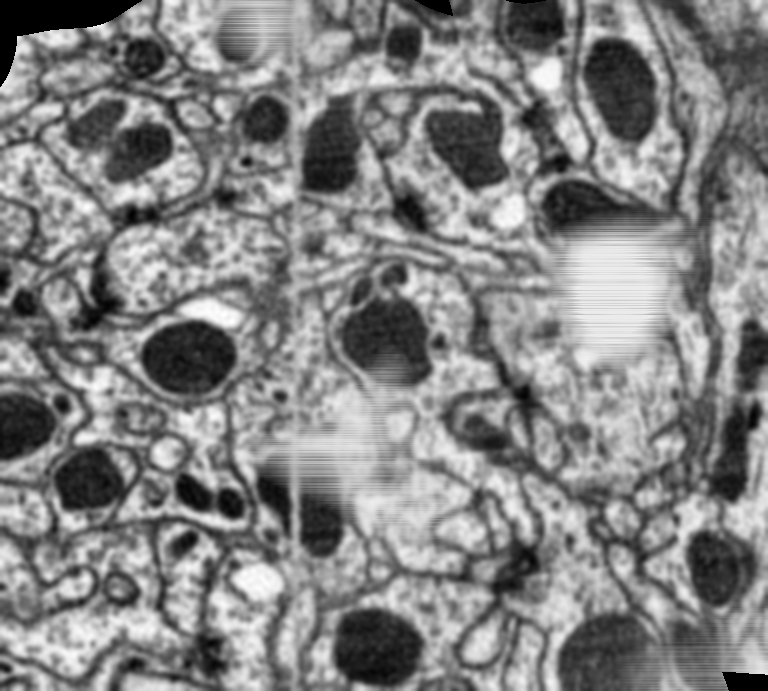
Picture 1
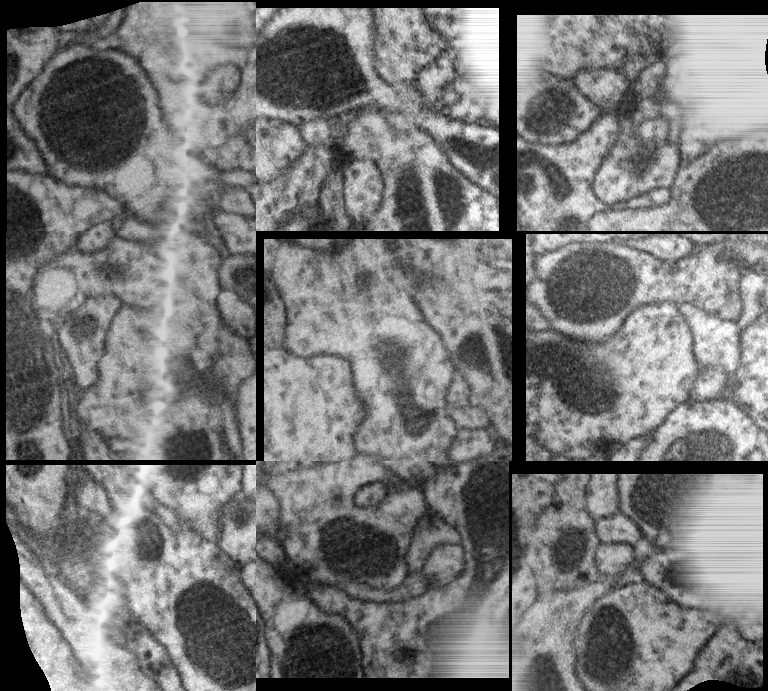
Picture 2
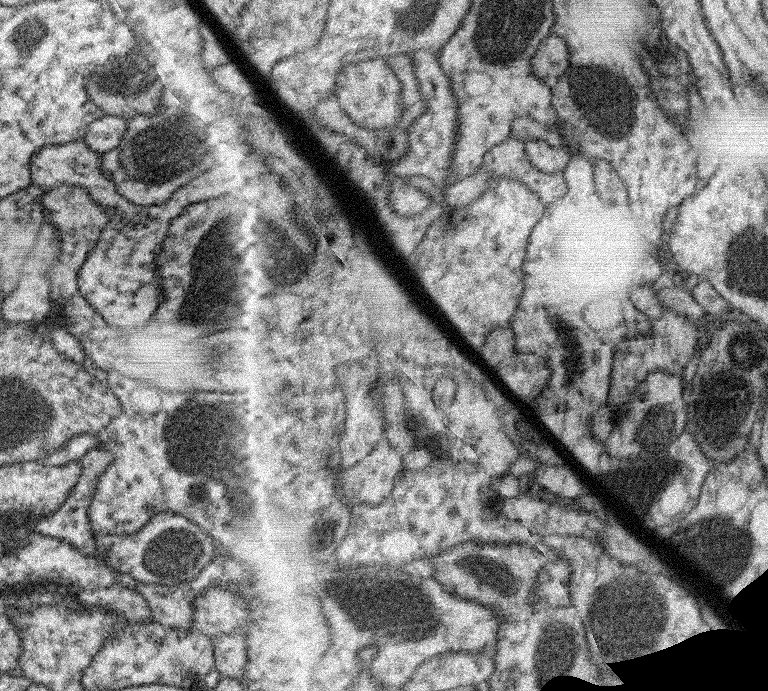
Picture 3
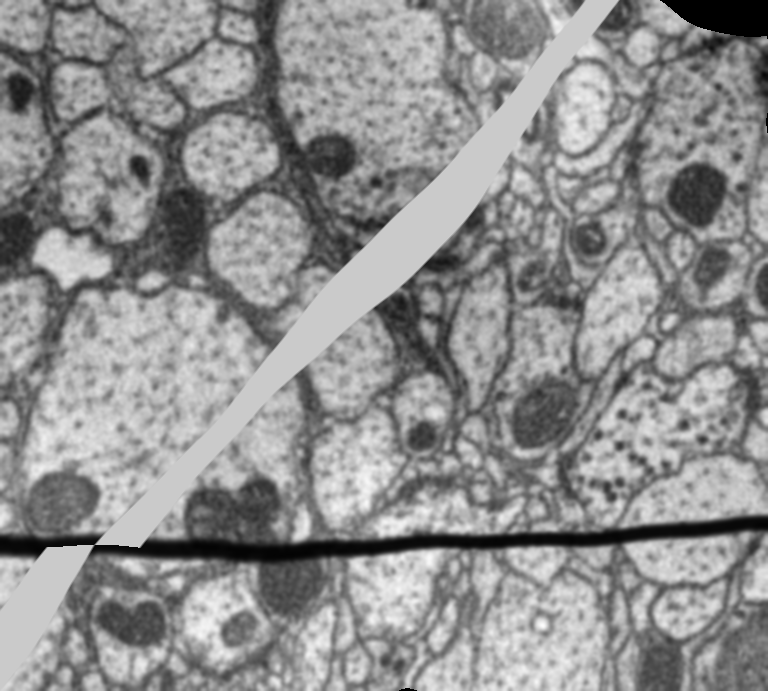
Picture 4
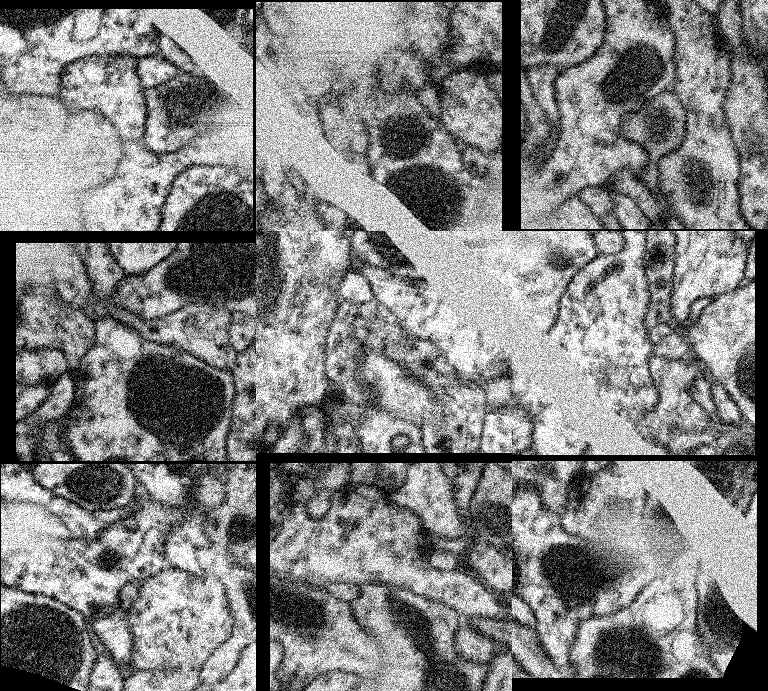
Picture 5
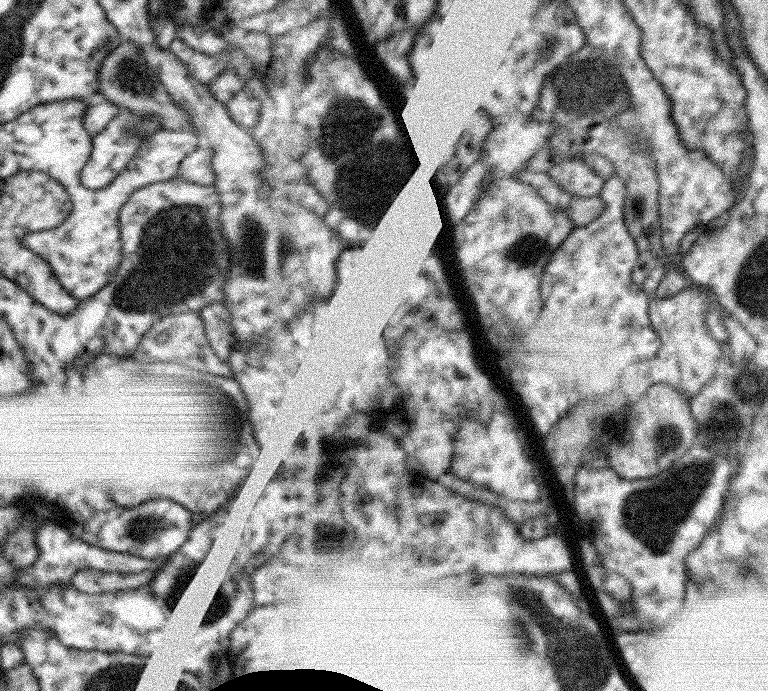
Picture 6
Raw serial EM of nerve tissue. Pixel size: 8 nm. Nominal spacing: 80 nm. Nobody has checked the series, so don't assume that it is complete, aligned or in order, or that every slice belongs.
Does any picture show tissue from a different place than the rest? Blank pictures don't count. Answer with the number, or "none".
4

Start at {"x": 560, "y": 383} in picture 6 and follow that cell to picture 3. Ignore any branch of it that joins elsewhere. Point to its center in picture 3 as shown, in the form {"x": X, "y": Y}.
{"x": 525, "y": 376}

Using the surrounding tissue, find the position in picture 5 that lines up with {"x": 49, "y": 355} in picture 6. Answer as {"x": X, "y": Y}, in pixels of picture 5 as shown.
{"x": 75, "y": 311}

